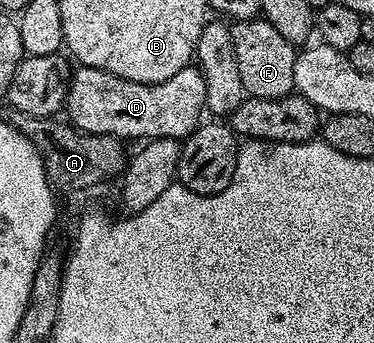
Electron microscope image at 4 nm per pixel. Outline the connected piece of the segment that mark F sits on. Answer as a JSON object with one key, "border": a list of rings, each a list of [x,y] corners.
{"border":[[[261,16],[249,18],[243,22],[234,22],[230,26],[230,35],[232,36],[232,48],[236,52],[236,68],[240,68],[242,89],[247,95],[252,97],[283,98],[294,90],[293,64],[296,47],[288,40],[284,40],[284,36],[280,36],[280,32],[276,32],[276,28],[272,28],[272,24],[268,24],[265,18]]]}

